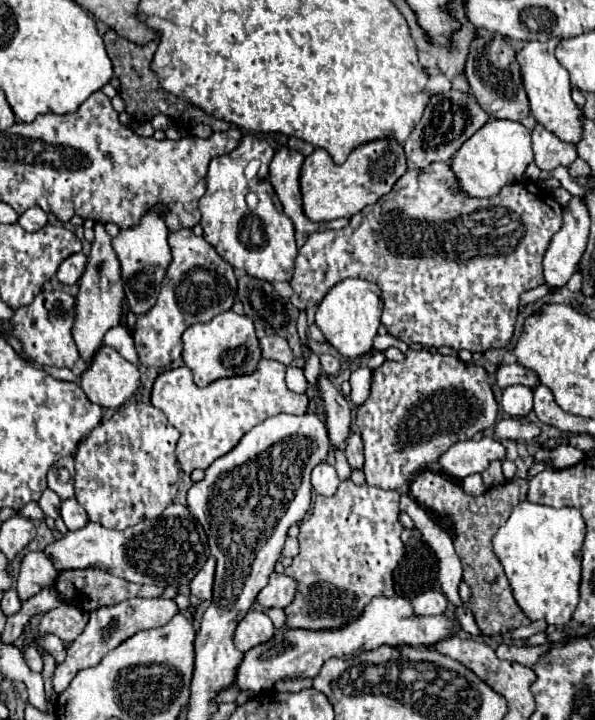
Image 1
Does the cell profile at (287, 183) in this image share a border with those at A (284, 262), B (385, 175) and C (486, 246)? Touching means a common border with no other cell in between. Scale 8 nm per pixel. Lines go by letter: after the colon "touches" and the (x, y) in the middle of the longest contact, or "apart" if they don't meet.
A: touches (276, 194)
B: touches (302, 204)
C: touches (329, 229)

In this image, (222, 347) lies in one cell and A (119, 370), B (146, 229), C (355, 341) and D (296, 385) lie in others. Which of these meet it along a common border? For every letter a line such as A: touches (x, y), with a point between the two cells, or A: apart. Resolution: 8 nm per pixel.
A: apart
B: apart
C: apart
D: apart

